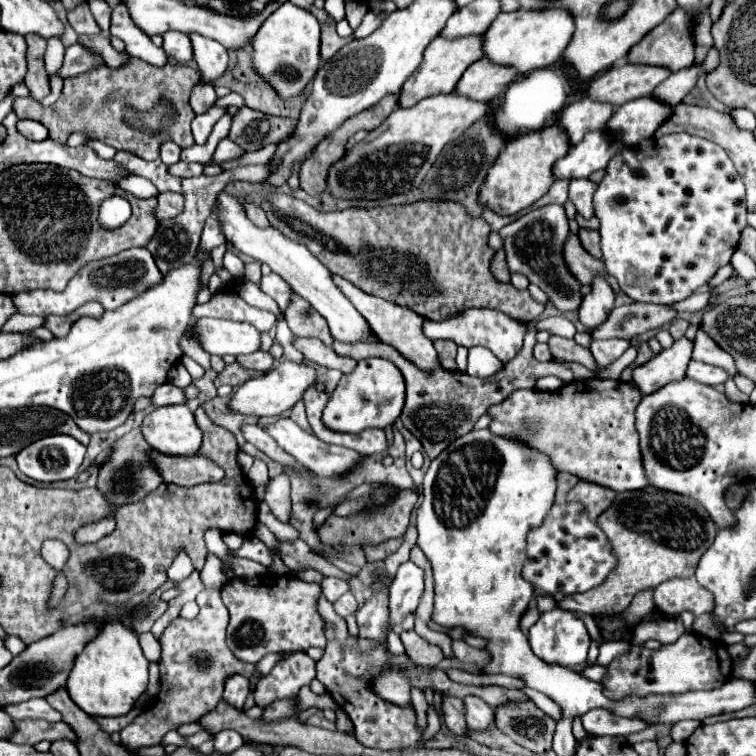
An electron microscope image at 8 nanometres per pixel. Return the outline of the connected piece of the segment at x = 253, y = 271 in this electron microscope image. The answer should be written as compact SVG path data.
M253 262L245 265L244 277L259 286L261 274L261 264Z

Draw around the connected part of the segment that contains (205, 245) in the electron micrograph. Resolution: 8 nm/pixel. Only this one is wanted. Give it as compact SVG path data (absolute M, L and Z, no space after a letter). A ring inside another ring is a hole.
M212 211L211 215L209 215L205 221L198 249L210 252L213 247L225 243L226 240L224 239L224 235L222 235L220 229L217 213L216 211Z

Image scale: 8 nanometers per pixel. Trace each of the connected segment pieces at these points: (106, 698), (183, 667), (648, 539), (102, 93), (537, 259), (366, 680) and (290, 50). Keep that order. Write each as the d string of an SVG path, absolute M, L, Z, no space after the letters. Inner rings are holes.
M108 623L98 633L96 641L88 643L84 653L76 657L76 665L68 677L66 689L72 701L84 709L84 713L90 709L90 717L122 717L134 709L134 703L146 691L148 665L150 661L140 649L138 635L122 623ZM92 709L98 709L98 713Z
M206 587L196 597L196 603L200 605L200 615L196 619L188 621L178 617L160 637L160 697L154 703L154 707L146 709L120 732L120 743L132 751L150 745L160 745L162 737L170 729L178 729L184 723L200 721L218 705L224 681L232 673L240 673L244 677L252 677L254 673L254 665L236 661L230 649L226 647L224 637L228 625L228 609L220 599L220 591L216 587Z
M656 487L618 493L596 523L612 545L616 567L598 587L566 595L558 601L558 609L580 611L586 615L622 613L638 591L654 589L672 577L692 577L702 557L702 549L708 549L716 537L716 525L712 525L712 519L696 505L696 501Z
M130 57L116 69L98 65L82 73L80 77L64 81L62 95L54 103L54 107L40 107L38 101L32 97L16 97L14 113L20 119L34 119L42 123L48 129L48 137L52 141L66 143L72 129L88 129L88 133L92 133L92 137L96 137L98 141L152 161L158 159L160 145L166 141L174 141L180 149L194 145L190 131L194 111L188 99L198 81L200 73L190 65L170 63L166 67L152 67L142 59ZM156 99L160 99L158 105Z
M546 205L534 209L500 229L500 235L504 239L510 271L520 271L530 279L530 283L536 283L548 295L548 301L552 301L560 311L572 311L580 307L580 283L568 273L568 269L564 269L564 259L560 255L564 237L568 237L568 217L562 205Z
M324 595L318 597L318 613L324 621L324 633L326 633L326 649L322 659L316 665L318 671L318 681L326 687L326 691L332 695L332 699L338 703L338 707L342 707L348 717L354 723L354 731L356 731L356 739L364 745L364 747L374 747L374 749L406 749L406 747L416 747L416 743L420 741L422 733L416 729L416 715L414 709L408 707L398 707L390 701L384 701L382 697L378 697L372 689L374 681L378 679L380 673L384 673L386 669L394 669L394 671L402 671L408 681L410 687L414 689L432 689L432 691L440 691L442 695L450 695L450 697L468 697L468 695L476 695L482 701L486 701L490 707L500 707L504 703L522 703L522 701L530 701L530 697L522 691L510 691L504 687L470 687L470 685L460 685L448 679L448 675L438 667L424 671L422 667L414 665L406 655L392 655L388 649L382 647L380 641L376 639L362 639L362 637L352 637L348 633L346 621L334 613L332 603L326 601Z
M286 1L272 13L252 41L252 63L256 71L278 91L282 99L302 93L314 79L320 65L320 25L318 19L294 3Z

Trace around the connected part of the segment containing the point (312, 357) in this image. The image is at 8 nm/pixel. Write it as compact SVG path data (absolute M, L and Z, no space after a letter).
M296 339L294 347L302 353L304 359L326 368L338 369L343 374L351 373L357 365L356 360L337 355L331 347L324 345L320 339Z

